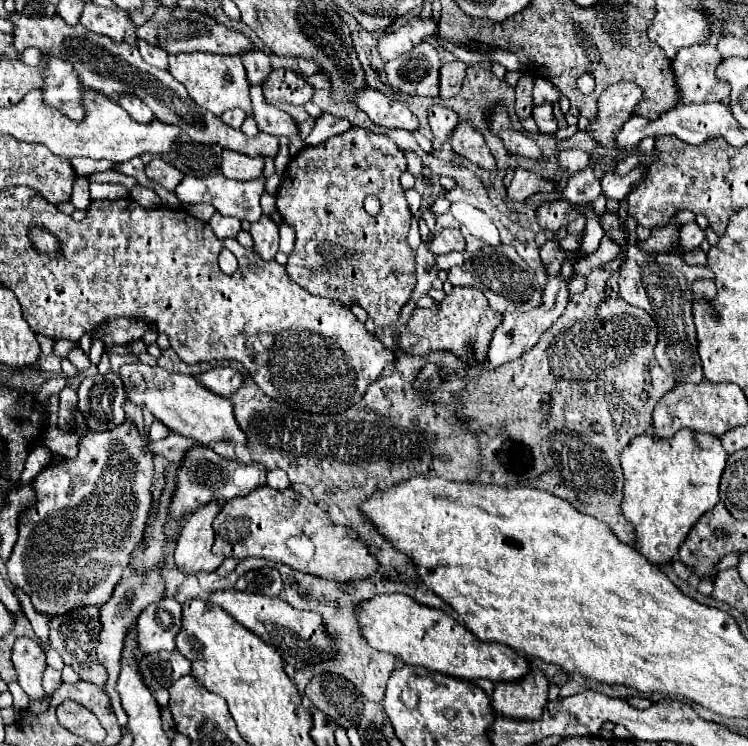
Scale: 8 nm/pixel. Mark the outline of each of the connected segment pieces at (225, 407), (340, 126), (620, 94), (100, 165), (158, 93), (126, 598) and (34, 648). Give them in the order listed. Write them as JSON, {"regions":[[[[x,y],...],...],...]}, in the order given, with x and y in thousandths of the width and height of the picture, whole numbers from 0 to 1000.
{"regions":[[[[174,487],[160,492],[160,508],[166,511],[168,532],[187,546],[195,546],[209,562],[222,567],[227,578],[241,580],[246,586],[254,586],[265,594],[289,594],[289,591],[310,591],[329,597],[326,580],[321,578],[313,556],[310,556],[310,540],[305,532],[291,532],[262,505],[241,503],[241,500],[225,500],[217,492],[201,492],[190,487]]],[[[430,151],[430,154],[422,160],[422,165],[420,165],[420,170],[417,170],[417,176],[414,176],[414,181],[409,184],[406,192],[409,192],[409,194],[428,194],[428,192],[433,192],[433,189],[441,186],[441,184],[465,176],[468,170],[471,170],[471,168],[468,168],[463,160],[455,160],[455,157]]],[[[829,109],[829,111],[821,111],[816,117],[810,117],[805,122],[805,127],[799,130],[799,151],[797,151],[797,160],[789,162],[789,170],[786,170],[786,181],[797,189],[797,197],[791,200],[791,213],[797,218],[794,224],[794,232],[799,240],[805,240],[810,232],[821,232],[824,229],[824,221],[826,216],[832,216],[837,210],[837,200],[832,200],[824,189],[824,181],[826,176],[832,173],[832,168],[848,154],[848,146],[850,141],[861,133],[861,125],[858,119],[845,111],[845,109]]],[[[96,213],[94,216],[96,224],[102,227],[102,232],[128,232],[128,229],[144,229],[152,221],[144,216],[123,216],[123,213]]],[[[3,12],[3,23],[19,34],[16,50],[19,50],[21,68],[29,71],[35,63],[51,63],[56,68],[59,63],[64,63],[64,68],[70,68],[70,74],[86,74],[86,79],[91,79],[102,90],[102,95],[107,95],[107,106],[118,119],[128,119],[147,133],[158,133],[163,125],[179,127],[179,130],[190,133],[217,165],[241,170],[262,192],[273,192],[273,194],[291,192],[299,200],[321,202],[326,208],[350,205],[353,210],[356,208],[369,210],[372,184],[350,178],[350,176],[342,184],[329,184],[321,173],[305,170],[294,157],[283,154],[278,146],[265,143],[254,133],[254,127],[249,125],[249,117],[243,111],[238,111],[225,95],[214,95],[203,87],[195,87],[182,60],[152,58],[150,52],[144,52],[139,47],[128,47],[128,44],[118,42],[107,31],[88,34],[80,20],[43,25],[27,15]]],[[[203,760],[201,765],[193,765],[193,768],[176,768],[166,776],[160,776],[160,782],[155,784],[152,795],[150,795],[150,803],[144,803],[144,808],[139,808],[134,814],[134,835],[136,835],[136,843],[134,843],[134,851],[131,851],[131,883],[134,889],[144,897],[144,921],[142,921],[142,929],[147,932],[147,940],[150,940],[150,948],[152,948],[152,956],[158,961],[158,969],[162,975],[168,975],[171,969],[171,958],[168,953],[163,950],[159,930],[155,926],[155,913],[158,910],[158,902],[160,902],[160,883],[163,883],[163,870],[166,870],[166,857],[176,840],[176,835],[182,832],[182,824],[195,816],[201,808],[209,808],[219,800],[219,776],[214,771],[214,760]]],[[[24,854],[16,870],[16,889],[35,932],[45,940],[59,940],[64,934],[56,924],[56,897],[61,894],[59,873],[43,857]]]]}

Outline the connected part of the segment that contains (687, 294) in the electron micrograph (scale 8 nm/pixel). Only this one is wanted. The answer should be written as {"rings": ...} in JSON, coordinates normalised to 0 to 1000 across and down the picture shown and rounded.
{"rings":[[[856,328],[837,331],[837,345],[829,358],[826,385],[829,398],[842,409],[861,414],[880,436],[880,460],[874,465],[874,476],[880,489],[898,503],[906,513],[936,513],[939,489],[933,479],[933,457],[930,457],[930,438],[925,422],[925,379],[930,374],[955,374],[955,366],[947,358],[920,355],[917,350],[909,353],[904,342],[861,342]]]}

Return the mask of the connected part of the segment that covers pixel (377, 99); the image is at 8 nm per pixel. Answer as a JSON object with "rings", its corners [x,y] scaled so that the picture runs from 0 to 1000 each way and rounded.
{"rings":[[[505,119],[487,122],[487,127],[481,127],[479,143],[495,157],[500,168],[508,168],[516,173],[543,173],[543,176],[559,173],[559,160],[545,146],[545,141],[540,135],[519,133]]]}

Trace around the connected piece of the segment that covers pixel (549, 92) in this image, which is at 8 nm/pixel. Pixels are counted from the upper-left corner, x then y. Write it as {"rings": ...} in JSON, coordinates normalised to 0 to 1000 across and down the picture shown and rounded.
{"rings":[[[719,103],[719,106],[714,109],[714,122],[711,122],[711,127],[714,127],[714,138],[717,138],[717,141],[730,138],[730,135],[735,135],[735,138],[749,135],[749,125],[746,125],[743,114],[741,114],[738,109],[727,106],[727,103]]]}

